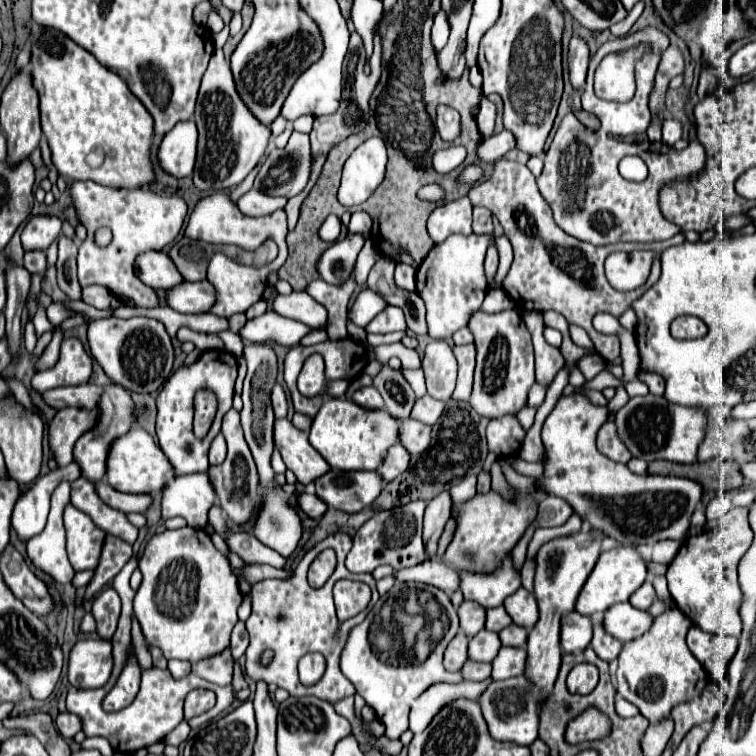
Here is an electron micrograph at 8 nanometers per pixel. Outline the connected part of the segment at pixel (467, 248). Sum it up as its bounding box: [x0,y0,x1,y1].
[417,235,489,341]

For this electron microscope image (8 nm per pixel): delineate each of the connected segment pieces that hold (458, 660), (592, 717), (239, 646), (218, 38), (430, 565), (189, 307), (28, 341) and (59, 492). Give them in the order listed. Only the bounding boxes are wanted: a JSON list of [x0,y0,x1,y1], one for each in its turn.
[[445,633,469,671],[565,707,611,745],[231,621,249,659],[193,7,271,191],[396,559,461,593],[167,281,217,313],[23,319,37,353],[27,481,75,585]]

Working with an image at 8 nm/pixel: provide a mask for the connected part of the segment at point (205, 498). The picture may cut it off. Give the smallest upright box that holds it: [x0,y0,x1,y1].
[163,471,217,529]

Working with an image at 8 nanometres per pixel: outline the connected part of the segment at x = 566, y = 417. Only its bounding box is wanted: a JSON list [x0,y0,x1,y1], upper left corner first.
[537,395,701,545]

